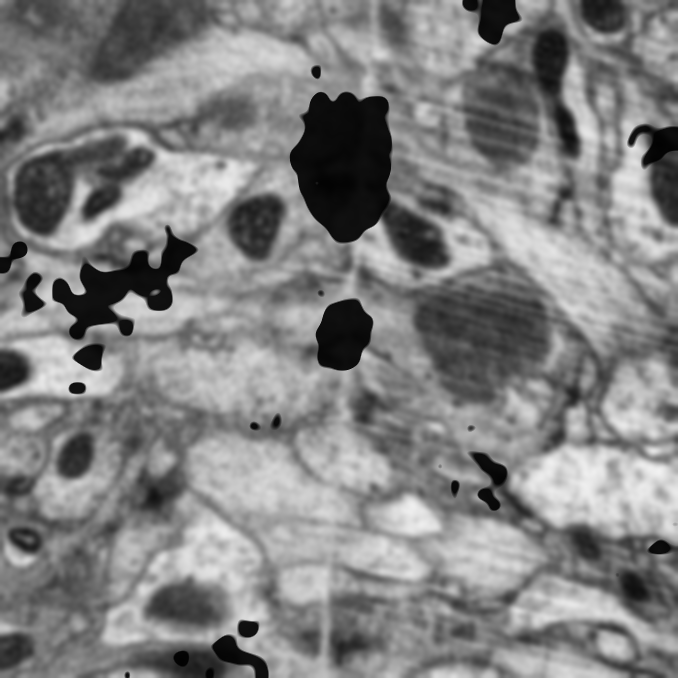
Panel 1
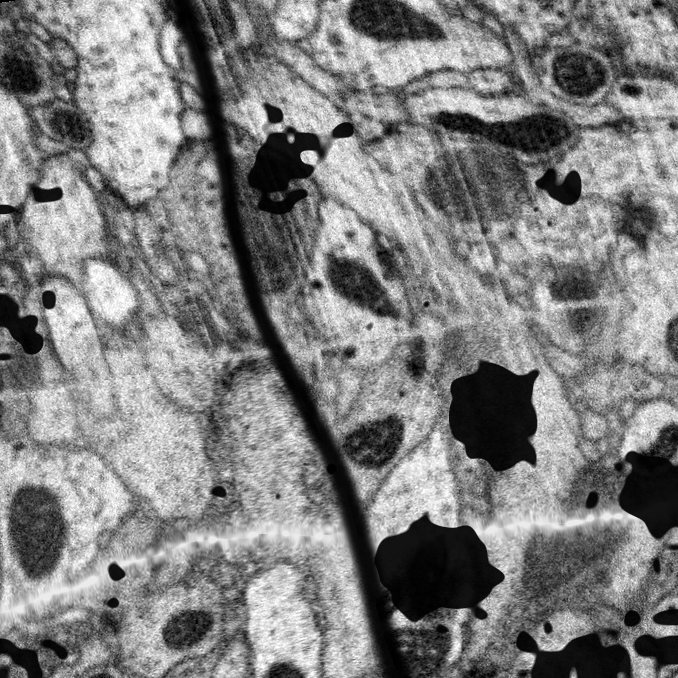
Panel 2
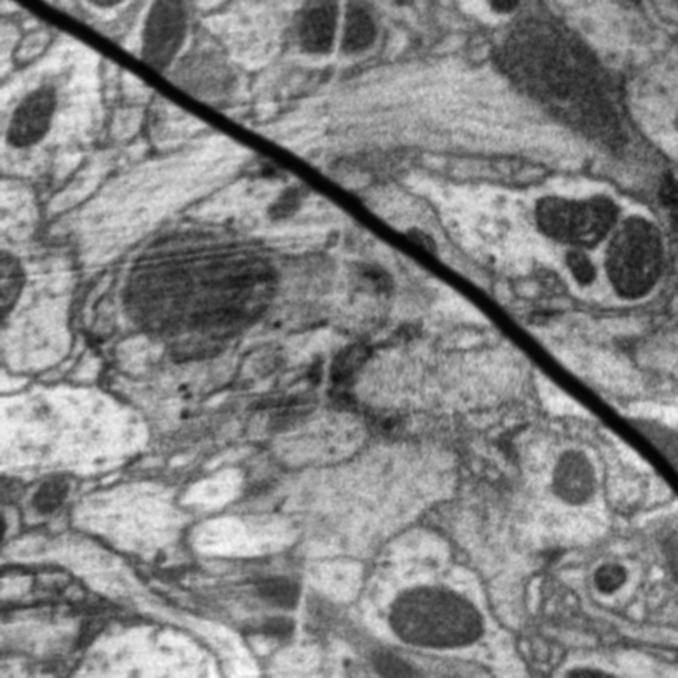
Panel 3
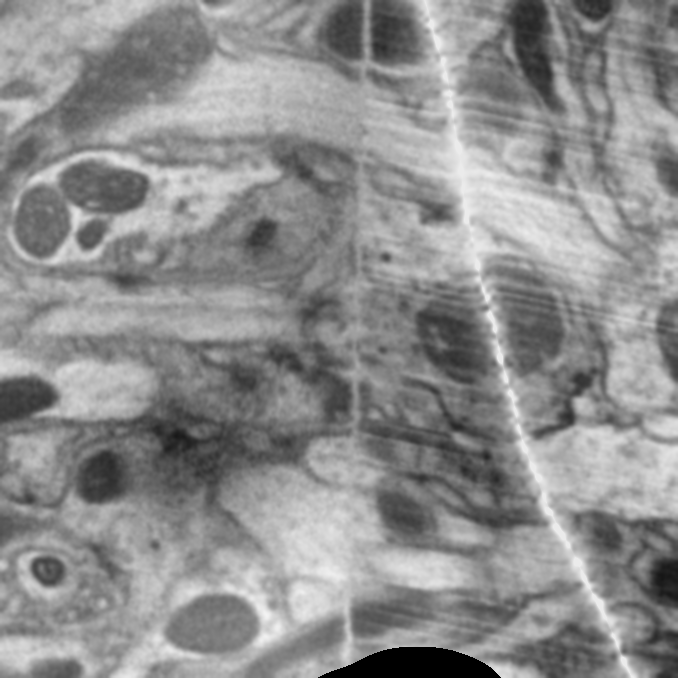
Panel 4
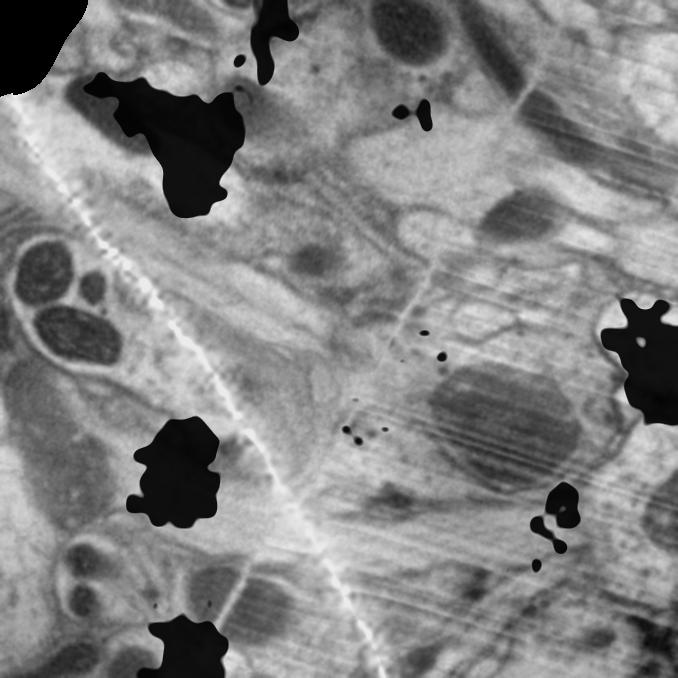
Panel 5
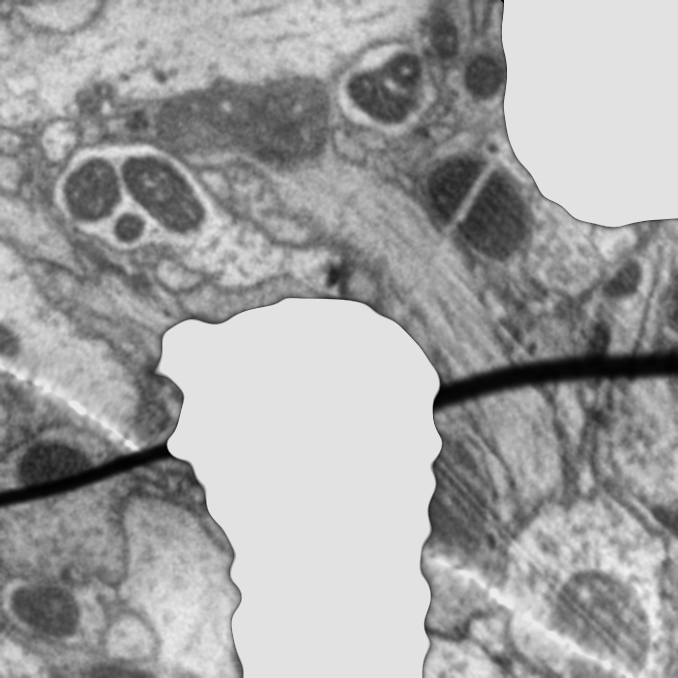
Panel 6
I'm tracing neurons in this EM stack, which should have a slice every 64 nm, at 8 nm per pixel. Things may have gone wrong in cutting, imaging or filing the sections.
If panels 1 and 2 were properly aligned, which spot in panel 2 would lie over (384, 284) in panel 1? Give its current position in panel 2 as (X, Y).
(309, 318)

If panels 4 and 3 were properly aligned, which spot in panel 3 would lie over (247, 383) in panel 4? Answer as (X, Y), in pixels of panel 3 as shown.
(435, 366)

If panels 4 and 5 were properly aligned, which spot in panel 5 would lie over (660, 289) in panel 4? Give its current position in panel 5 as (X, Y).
(635, 534)

